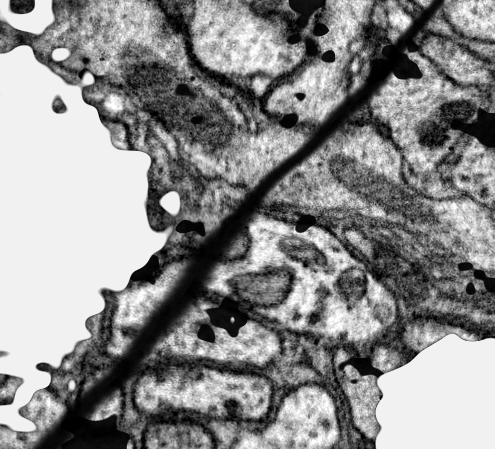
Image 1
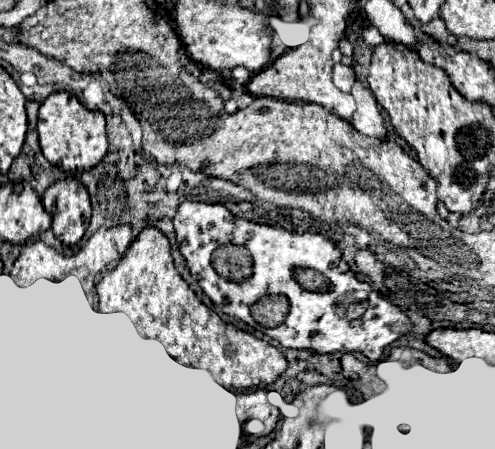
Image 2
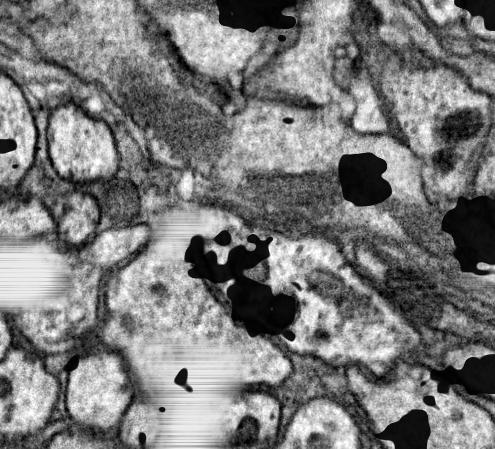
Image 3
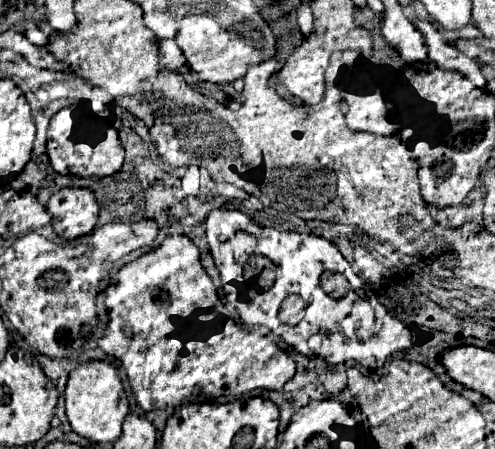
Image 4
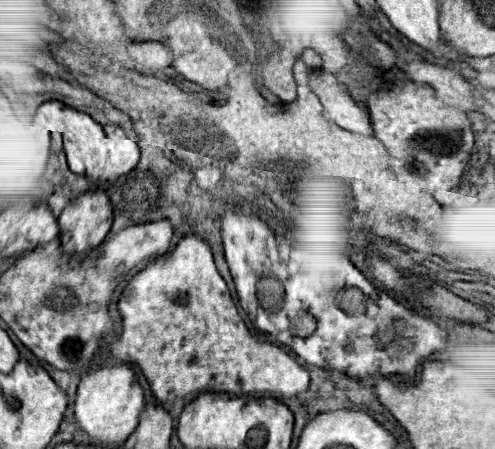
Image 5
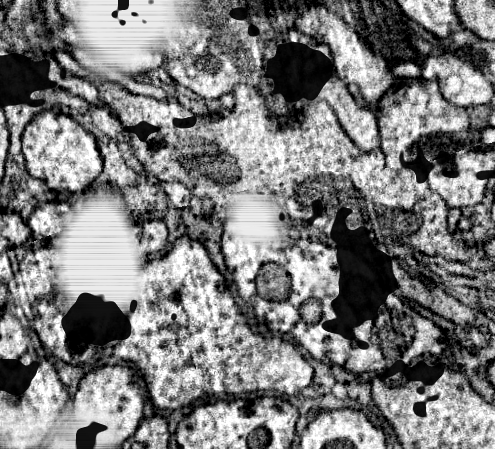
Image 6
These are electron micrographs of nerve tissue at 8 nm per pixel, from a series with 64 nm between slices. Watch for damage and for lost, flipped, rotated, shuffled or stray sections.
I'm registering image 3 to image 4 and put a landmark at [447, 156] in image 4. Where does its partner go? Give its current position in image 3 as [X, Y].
[443, 152]

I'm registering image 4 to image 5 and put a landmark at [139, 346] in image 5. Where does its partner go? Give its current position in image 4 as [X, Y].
[125, 348]

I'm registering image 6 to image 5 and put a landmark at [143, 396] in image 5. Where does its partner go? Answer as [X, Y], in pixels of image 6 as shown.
[141, 397]

